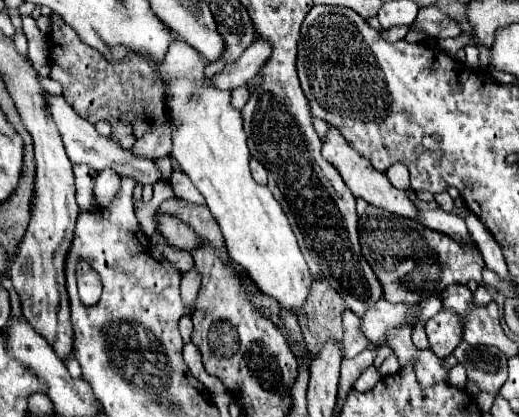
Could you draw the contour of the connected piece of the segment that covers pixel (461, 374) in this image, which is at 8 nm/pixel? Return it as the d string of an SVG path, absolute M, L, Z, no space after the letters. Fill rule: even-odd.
M455 365L451 371L449 371L449 379L447 379L449 385L453 387L459 387L459 389L465 389L467 385L467 377L465 377L465 369L461 365Z

